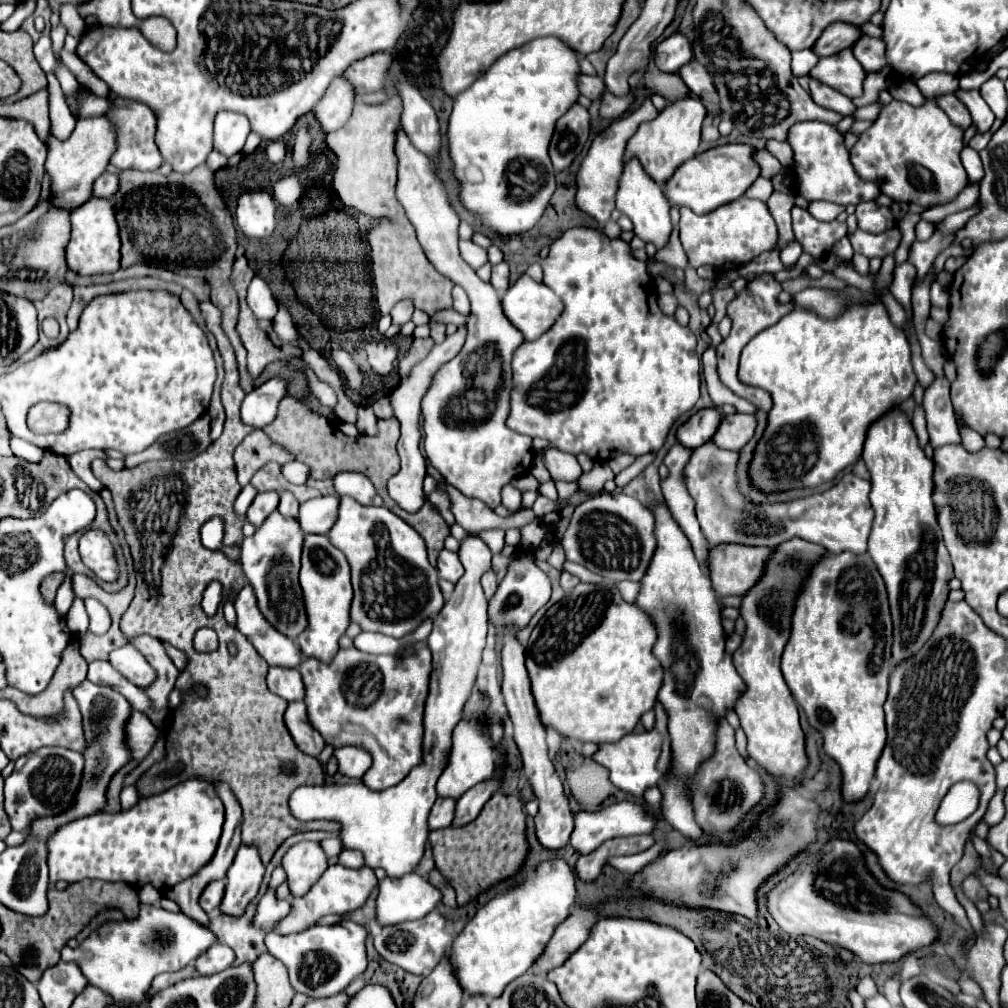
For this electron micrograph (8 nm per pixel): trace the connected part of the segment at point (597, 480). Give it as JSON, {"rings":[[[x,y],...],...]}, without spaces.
{"rings":[[[596,462],[594,468],[590,472],[586,472],[586,474],[582,474],[582,478],[578,480],[578,490],[584,490],[594,498],[594,496],[598,496],[602,492],[604,482],[612,480],[612,478],[614,478],[612,470],[606,464]]]}

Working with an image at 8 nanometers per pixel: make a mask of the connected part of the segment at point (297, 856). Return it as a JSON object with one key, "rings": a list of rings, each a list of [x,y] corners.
{"rings":[[[298,842],[282,858],[282,866],[288,874],[292,896],[306,894],[312,884],[328,868],[328,858],[320,842]]]}

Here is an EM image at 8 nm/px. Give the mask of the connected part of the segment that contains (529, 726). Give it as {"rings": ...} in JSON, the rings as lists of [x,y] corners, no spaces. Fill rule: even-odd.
{"rings":[[[506,634],[504,640],[504,648],[502,648],[502,666],[504,666],[504,682],[502,682],[502,694],[506,700],[506,708],[508,714],[514,722],[514,740],[520,748],[522,754],[522,762],[524,762],[524,772],[540,800],[540,810],[534,818],[536,822],[536,838],[544,848],[552,848],[558,850],[562,846],[566,846],[566,842],[570,840],[570,834],[574,830],[574,814],[568,806],[568,798],[564,796],[564,788],[562,782],[558,778],[558,774],[554,772],[554,766],[548,758],[548,746],[546,746],[546,726],[540,720],[538,708],[536,708],[536,700],[532,696],[530,690],[530,678],[528,678],[528,670],[524,666],[524,648],[518,644],[518,640],[510,634]]]}

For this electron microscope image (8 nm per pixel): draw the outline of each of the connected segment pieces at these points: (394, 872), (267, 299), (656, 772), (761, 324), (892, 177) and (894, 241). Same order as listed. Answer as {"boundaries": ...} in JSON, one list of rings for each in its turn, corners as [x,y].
{"boundaries":[[[[470,534],[470,538],[462,542],[458,556],[466,570],[464,578],[460,578],[456,584],[450,600],[444,602],[438,618],[434,620],[434,630],[428,636],[428,648],[432,652],[432,674],[424,708],[422,762],[410,770],[408,778],[382,792],[374,792],[358,782],[300,786],[290,796],[290,812],[296,820],[340,822],[340,838],[344,846],[360,850],[370,868],[384,868],[392,878],[414,872],[424,854],[424,844],[428,840],[428,814],[434,800],[438,798],[436,780],[448,764],[450,736],[462,718],[462,708],[474,688],[474,680],[482,664],[482,650],[486,646],[488,600],[482,592],[480,576],[484,570],[488,570],[492,554],[476,534]]],[[[254,276],[248,288],[248,306],[258,318],[272,320],[276,316],[276,298],[270,292],[270,286],[264,278]]],[[[656,704],[656,726],[642,733],[631,732],[618,742],[602,742],[598,750],[592,754],[592,760],[606,766],[610,770],[610,780],[616,788],[642,798],[644,790],[650,786],[658,786],[658,782],[668,774],[670,766],[670,738],[666,730],[666,714],[660,704]]],[[[762,274],[760,278],[748,282],[748,288],[742,290],[730,304],[728,304],[728,318],[732,320],[732,332],[728,338],[724,338],[720,342],[720,346],[716,348],[716,354],[718,354],[718,374],[720,374],[720,380],[740,398],[746,398],[750,400],[752,404],[756,404],[760,410],[770,410],[772,408],[772,398],[766,390],[760,390],[760,388],[754,388],[754,386],[748,386],[748,384],[742,384],[738,380],[738,360],[740,360],[740,352],[742,348],[762,330],[766,330],[768,326],[776,324],[784,314],[784,306],[778,302],[778,294],[782,292],[782,286],[780,282],[776,282],[770,274]]],[[[930,72],[924,78],[916,82],[919,90],[926,98],[924,106],[910,106],[906,102],[892,100],[886,104],[876,118],[876,122],[860,134],[860,140],[856,146],[850,150],[852,164],[860,178],[864,180],[880,180],[882,194],[890,196],[896,202],[914,202],[922,206],[936,206],[936,204],[946,204],[958,196],[958,192],[966,186],[966,172],[960,162],[960,152],[962,152],[962,130],[956,128],[950,118],[936,106],[938,96],[953,93],[958,89],[958,78],[954,74],[944,74],[944,72]]],[[[892,226],[880,234],[872,234],[872,232],[864,232],[864,230],[856,228],[848,238],[852,242],[854,252],[864,254],[866,258],[874,258],[874,256],[884,258],[884,256],[896,252],[896,248],[902,240],[902,232],[898,230],[898,226]]]]}

